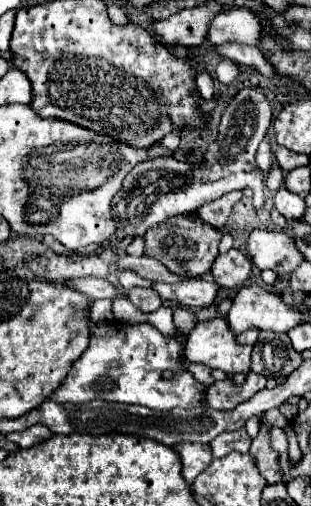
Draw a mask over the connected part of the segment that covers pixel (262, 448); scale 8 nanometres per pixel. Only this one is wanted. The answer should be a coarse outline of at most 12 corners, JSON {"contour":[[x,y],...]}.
{"contour":[[261,429],[249,449],[255,467],[269,483],[281,481],[269,431]]}

